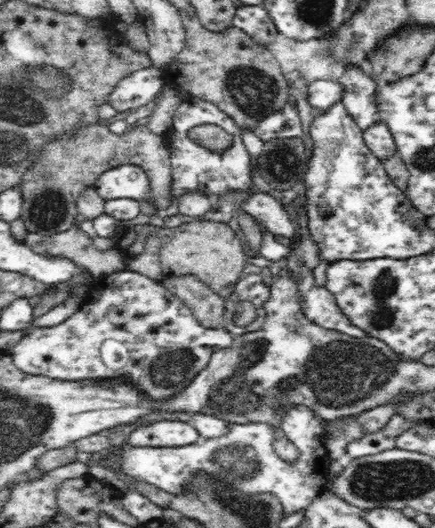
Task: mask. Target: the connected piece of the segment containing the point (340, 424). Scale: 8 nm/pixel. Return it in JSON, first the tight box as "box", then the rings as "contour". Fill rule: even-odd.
{"box":[323,416,364,459],"contour":[[[355,416],[343,417],[331,422],[324,422],[325,438],[323,440],[329,459],[338,459],[346,453],[349,443],[364,437],[364,428]]]}

